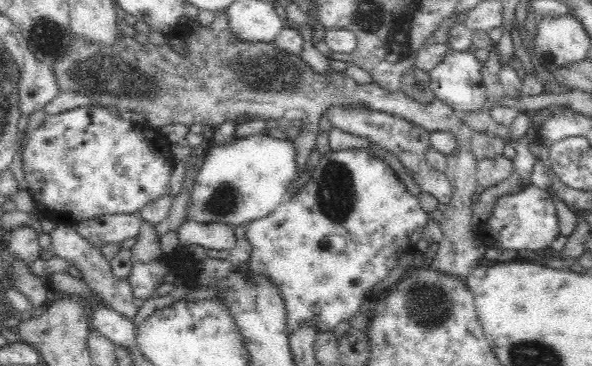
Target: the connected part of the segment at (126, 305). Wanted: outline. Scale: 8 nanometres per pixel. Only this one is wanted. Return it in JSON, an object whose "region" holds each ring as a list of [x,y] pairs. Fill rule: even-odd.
{"region":[[[63,222],[57,223],[53,229],[48,232],[49,239],[51,239],[50,249],[55,254],[55,257],[63,258],[73,263],[75,267],[81,270],[82,279],[89,285],[89,288],[106,302],[106,306],[116,310],[118,313],[124,314],[127,318],[133,318],[139,309],[133,305],[133,287],[127,278],[119,278],[113,274],[110,262],[97,248],[92,248],[90,242],[85,240],[74,227],[64,224]]]}

